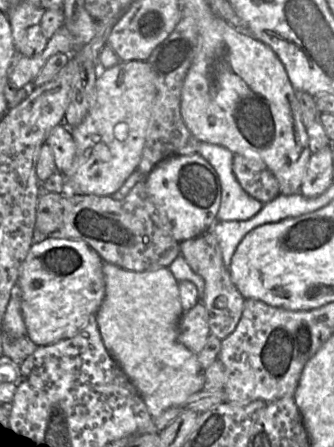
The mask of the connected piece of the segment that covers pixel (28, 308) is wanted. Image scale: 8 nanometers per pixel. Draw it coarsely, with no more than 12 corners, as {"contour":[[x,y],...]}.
{"contour":[[52,234],[20,269],[26,336],[72,338],[106,290],[98,253]]}

